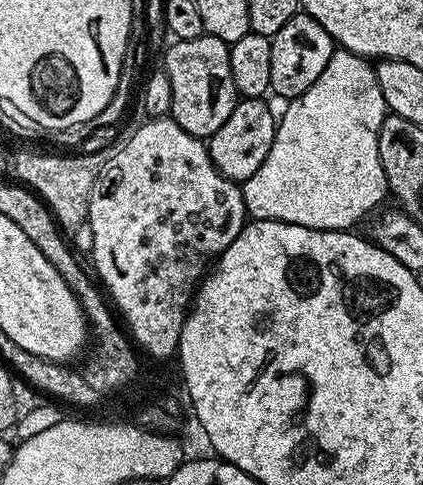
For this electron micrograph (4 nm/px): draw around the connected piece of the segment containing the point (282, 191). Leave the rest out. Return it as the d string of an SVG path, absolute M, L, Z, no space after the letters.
M337 47L326 63L326 68L322 70L322 74L315 78L313 84L300 97L289 99L286 106L288 109L284 113L282 111L279 113L274 142L270 146L270 154L266 154L266 162L262 162L262 166L258 166L258 170L254 170L254 174L250 174L250 178L243 181L244 205L248 216L252 220L281 220L287 224L316 228L320 232L338 232L356 226L352 224L358 223L367 212L375 213L381 207L379 204L383 202L384 196L386 200L389 195L386 174L382 170L382 162L378 158L378 134L382 130L382 122L390 114L386 106L386 98L382 98L382 89L378 86L375 67L365 57L347 52L345 48Z

